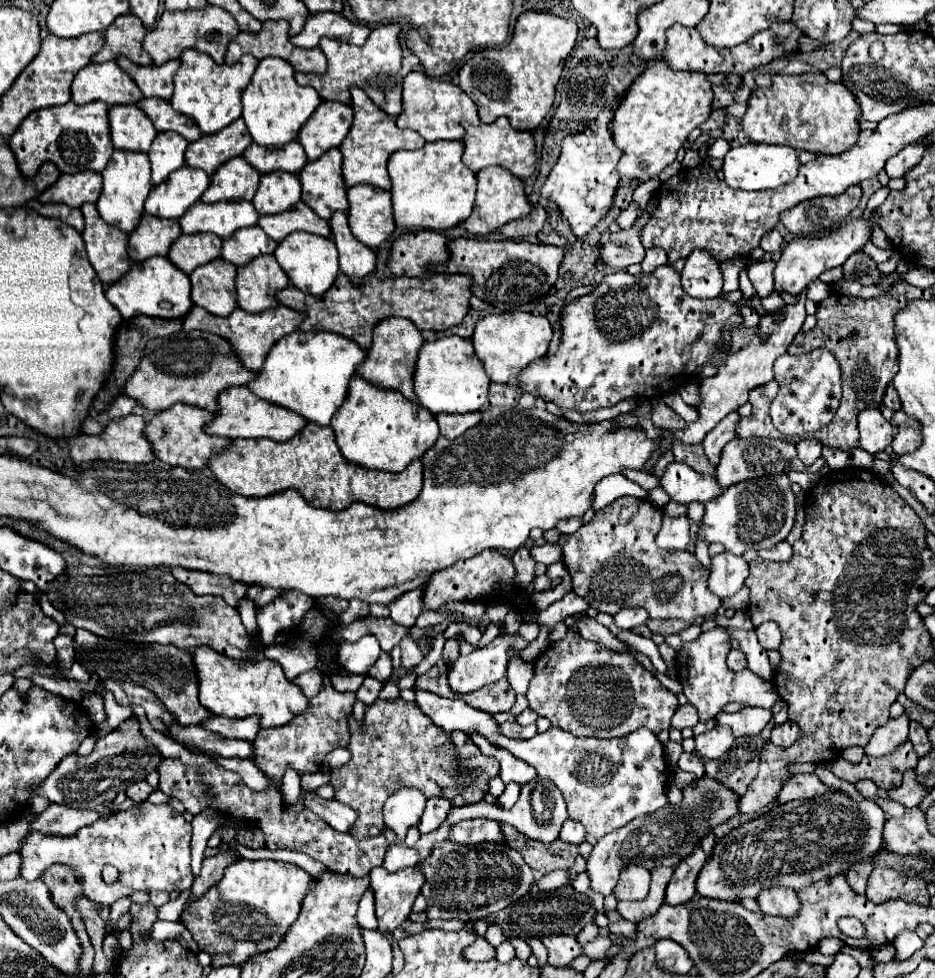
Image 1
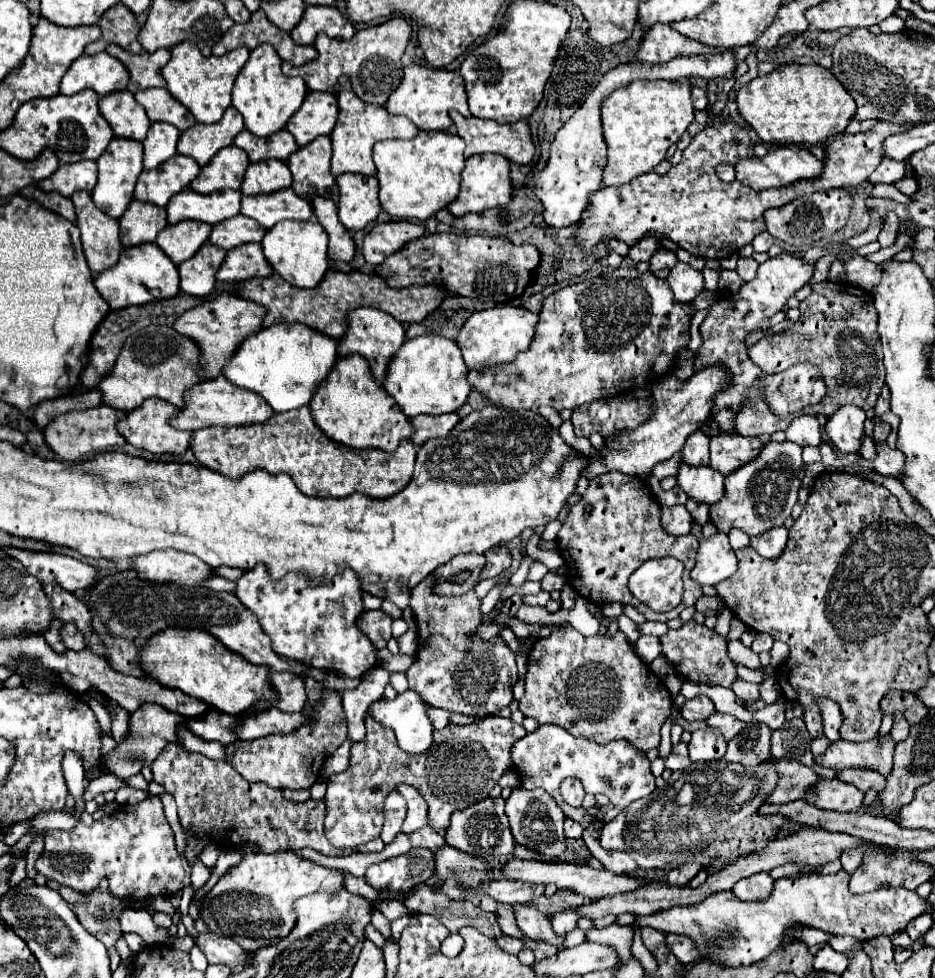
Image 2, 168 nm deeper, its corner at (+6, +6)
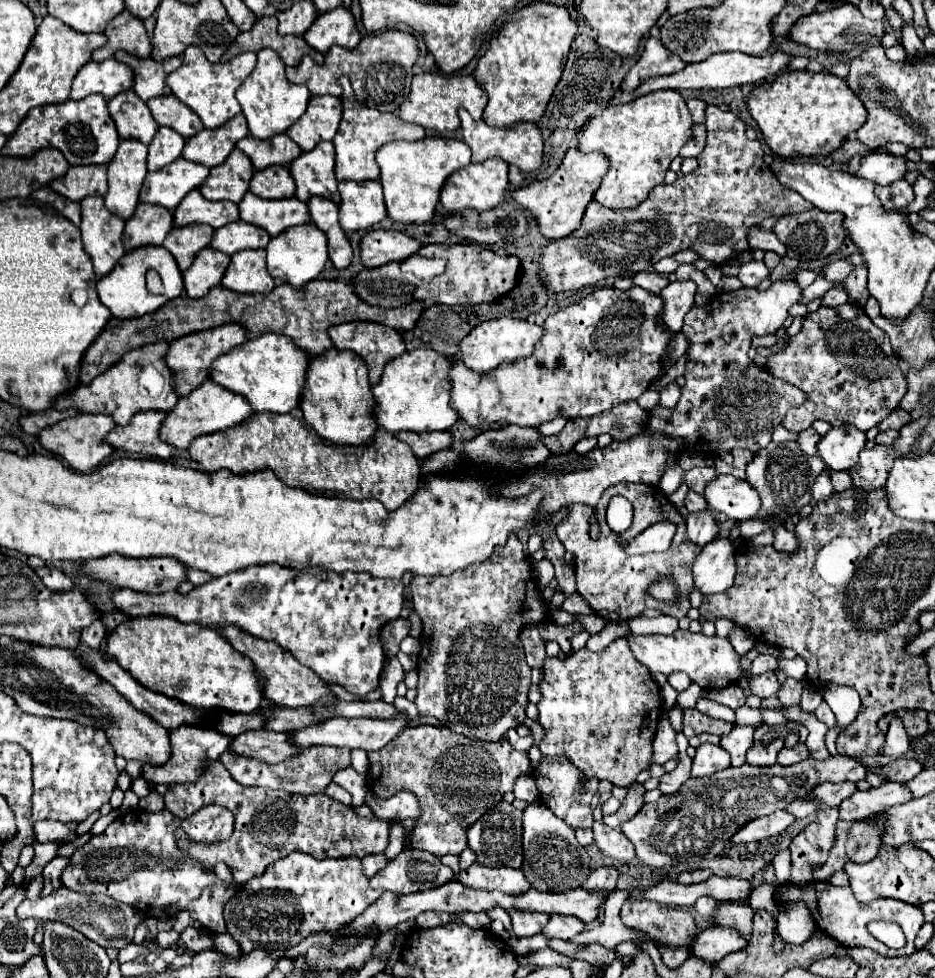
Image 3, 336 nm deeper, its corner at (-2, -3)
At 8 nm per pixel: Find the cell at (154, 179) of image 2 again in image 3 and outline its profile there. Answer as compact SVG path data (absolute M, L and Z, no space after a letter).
M178 158L178 162L172 162L166 166L166 170L146 176L146 182L140 190L140 202L174 210L190 190L200 188L208 174L210 170L206 166Z

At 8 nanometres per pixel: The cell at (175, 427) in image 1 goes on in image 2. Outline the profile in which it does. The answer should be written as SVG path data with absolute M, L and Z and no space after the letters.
M150 397L138 409L130 411L124 419L120 419L116 423L116 429L134 447L146 449L146 451L156 453L156 455L162 455L162 453L176 453L176 455L180 455L180 453L184 453L188 449L192 433L190 431L178 431L178 429L170 427L168 419L172 415L176 415L176 413L178 413L178 407L166 403L166 401L158 399L158 397Z

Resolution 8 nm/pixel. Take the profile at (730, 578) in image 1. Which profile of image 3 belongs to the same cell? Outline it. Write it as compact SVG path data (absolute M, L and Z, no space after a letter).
M730 538L712 540L694 562L694 586L702 594L726 592L734 586L736 548Z

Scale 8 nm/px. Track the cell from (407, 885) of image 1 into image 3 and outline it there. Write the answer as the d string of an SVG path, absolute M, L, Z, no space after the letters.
M402 850L384 870L370 878L370 886L410 894L438 888L454 876L454 870L442 864L438 856L422 850Z

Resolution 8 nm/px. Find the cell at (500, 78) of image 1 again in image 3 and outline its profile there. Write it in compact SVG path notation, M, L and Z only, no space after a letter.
M534 2L514 12L488 50L478 60L474 78L488 94L484 122L492 128L508 128L516 122L538 122L562 76L570 44L576 36L576 22L562 6Z

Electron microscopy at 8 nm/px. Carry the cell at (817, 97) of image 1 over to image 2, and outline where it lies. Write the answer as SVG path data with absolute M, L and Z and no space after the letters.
M780 65L772 73L754 77L738 89L736 103L740 115L754 127L764 143L778 145L816 145L842 133L856 113L854 99L842 89L836 77L816 65Z

